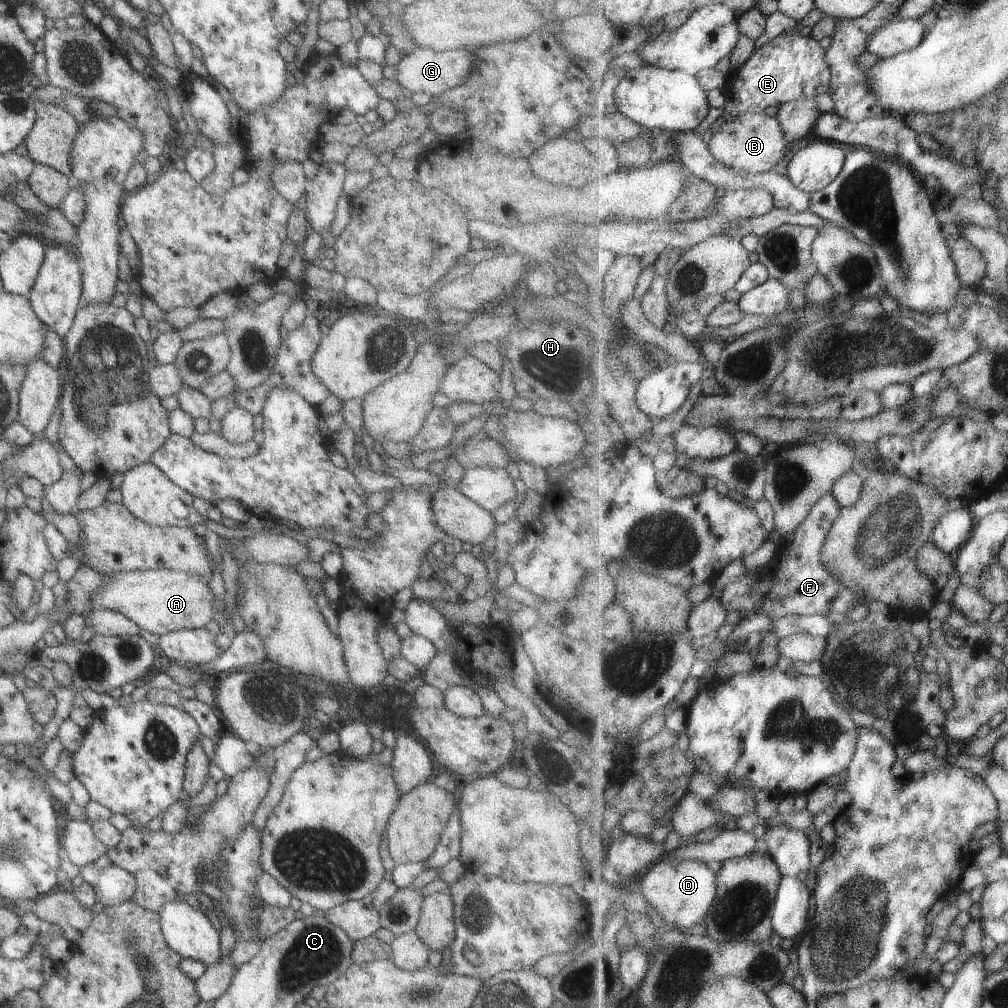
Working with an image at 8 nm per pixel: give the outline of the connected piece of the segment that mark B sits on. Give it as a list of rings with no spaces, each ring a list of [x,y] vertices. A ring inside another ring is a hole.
[[[749,112],[727,119],[718,133],[714,133],[710,138],[708,149],[711,154],[714,154],[716,160],[725,166],[759,174],[769,172],[775,164],[779,164],[779,160],[785,154],[787,142],[776,116],[765,116],[763,112]]]

